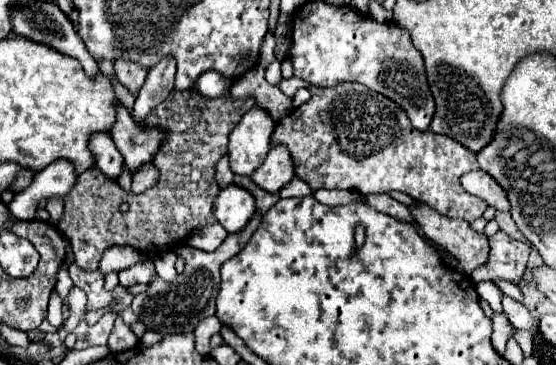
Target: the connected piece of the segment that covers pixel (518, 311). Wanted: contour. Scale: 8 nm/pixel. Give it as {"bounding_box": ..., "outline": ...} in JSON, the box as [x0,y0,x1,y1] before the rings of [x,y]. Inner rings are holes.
{"bounding_box":[503,294,537,330],"outline":[[[503,294],[503,310],[509,314],[511,324],[513,324],[517,330],[521,330],[521,328],[525,330],[525,328],[537,326],[537,318],[533,318],[523,304],[515,302],[513,298],[509,298],[509,296],[505,296],[505,294]]]}

